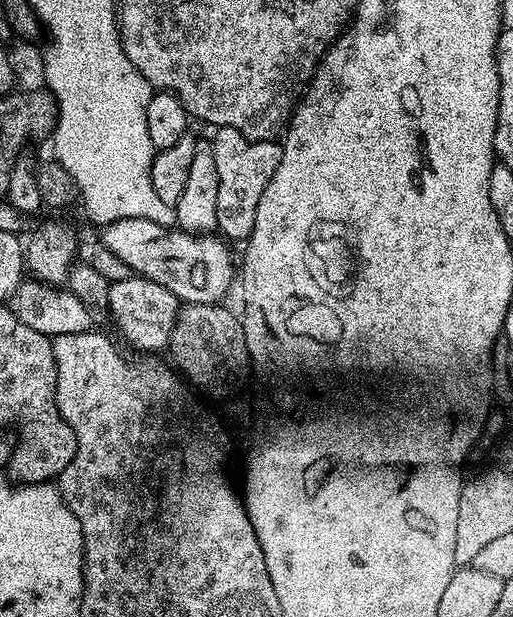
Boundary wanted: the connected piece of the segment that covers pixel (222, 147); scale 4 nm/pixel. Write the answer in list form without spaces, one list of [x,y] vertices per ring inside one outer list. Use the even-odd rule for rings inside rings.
[[[218,127],[212,133],[215,169],[219,172],[219,197],[215,208],[217,231],[226,240],[244,241],[255,229],[259,197],[263,197],[267,181],[271,181],[275,169],[279,169],[282,144],[271,139],[248,139],[239,129],[231,127]]]

